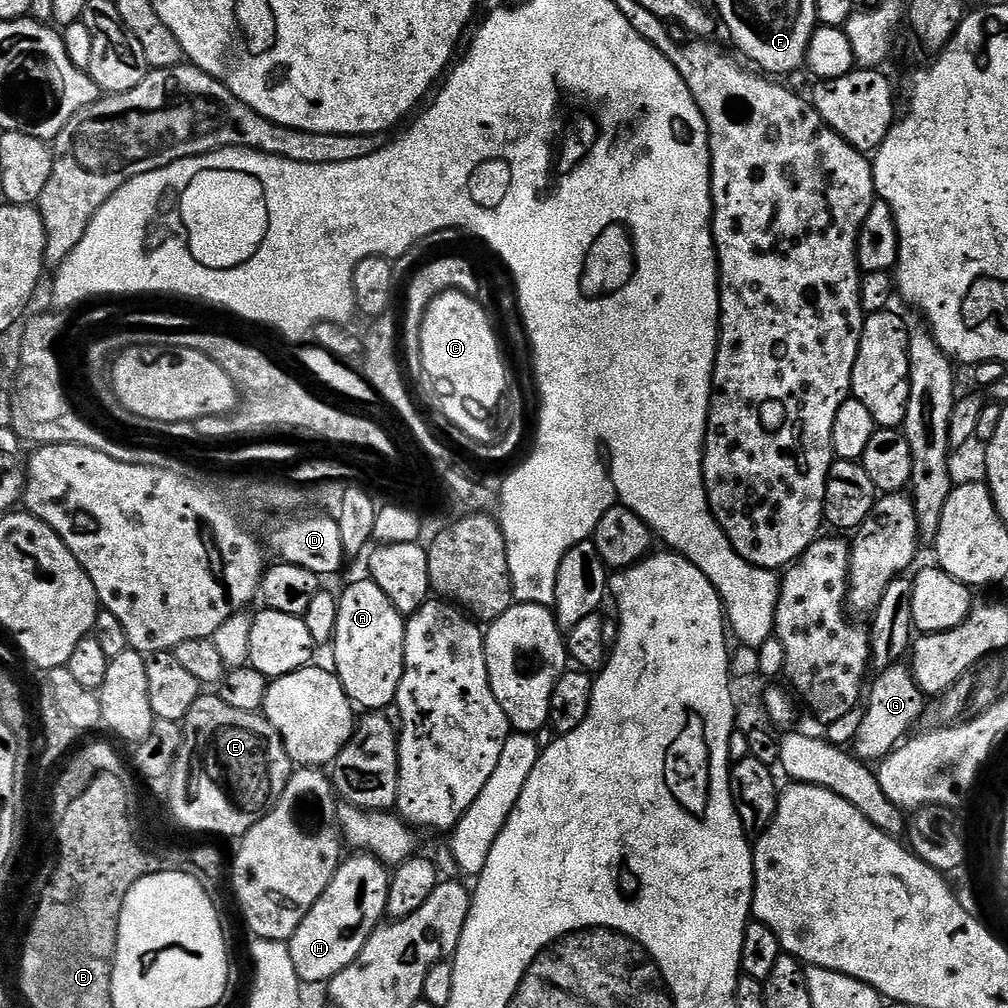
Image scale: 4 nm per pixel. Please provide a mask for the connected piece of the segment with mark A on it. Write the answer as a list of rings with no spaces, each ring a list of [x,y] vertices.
[[[363,578],[364,580],[356,580],[343,593],[339,593],[336,601],[336,629],[332,635],[332,643],[330,651],[332,651],[332,660],[334,671],[337,678],[342,682],[342,686],[346,690],[346,694],[351,698],[353,705],[360,710],[388,710],[395,705],[396,695],[398,694],[398,686],[402,682],[402,674],[404,673],[404,626],[406,623],[405,617],[400,611],[395,608],[390,602],[390,598],[386,598],[386,594],[382,594],[382,590],[370,578]]]

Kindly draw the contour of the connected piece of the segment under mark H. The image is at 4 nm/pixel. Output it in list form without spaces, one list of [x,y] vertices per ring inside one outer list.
[[[352,854],[337,868],[322,898],[314,902],[310,914],[302,918],[298,930],[287,941],[294,970],[305,985],[323,985],[333,980],[354,962],[354,958],[358,958],[370,934],[385,919],[389,879],[389,869],[371,854]]]

